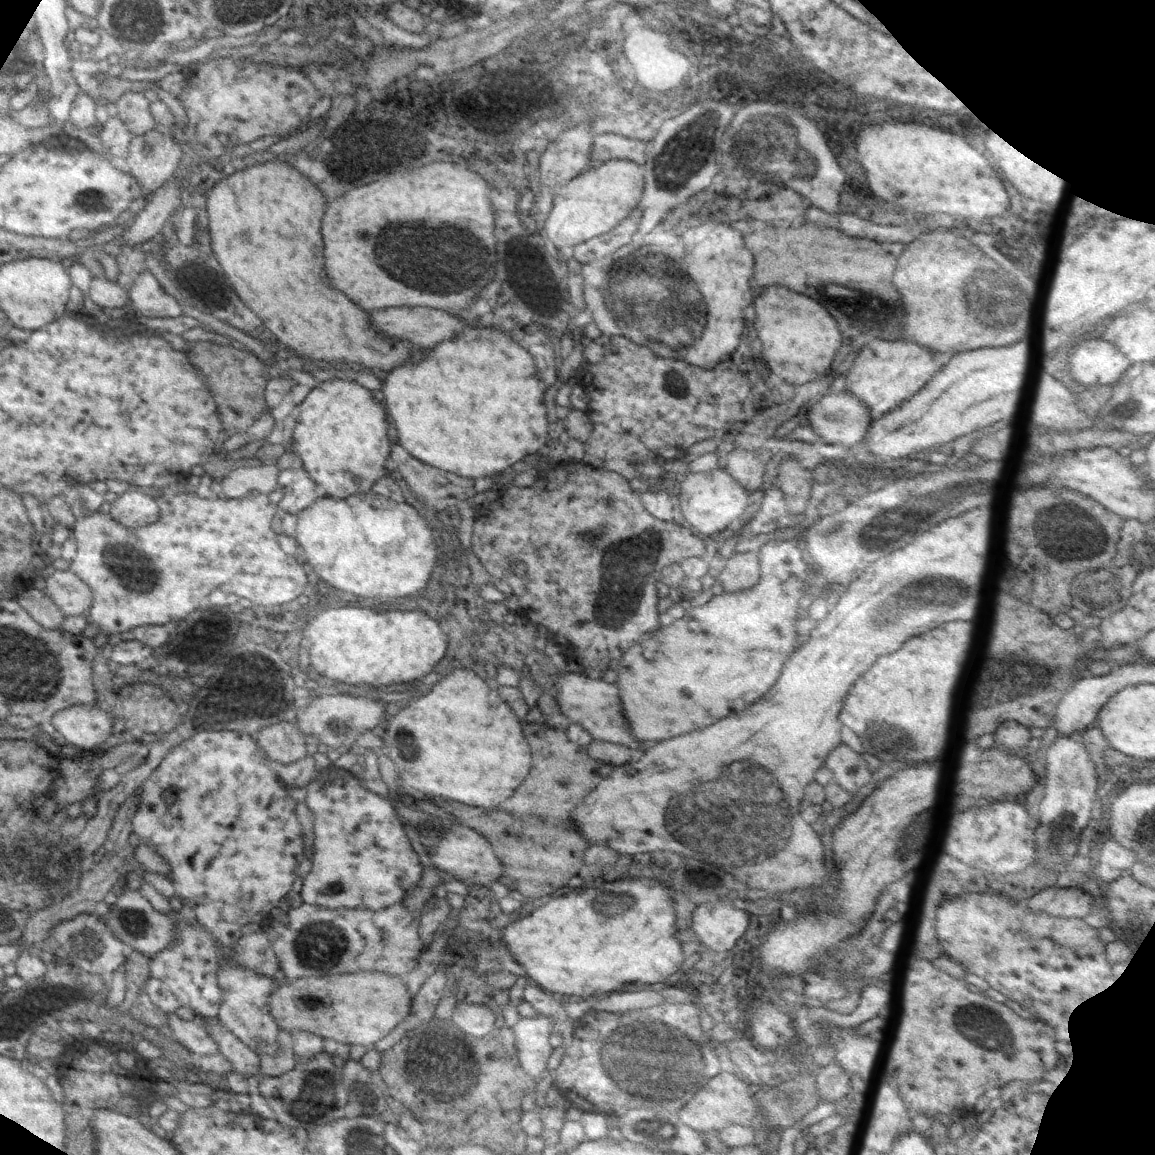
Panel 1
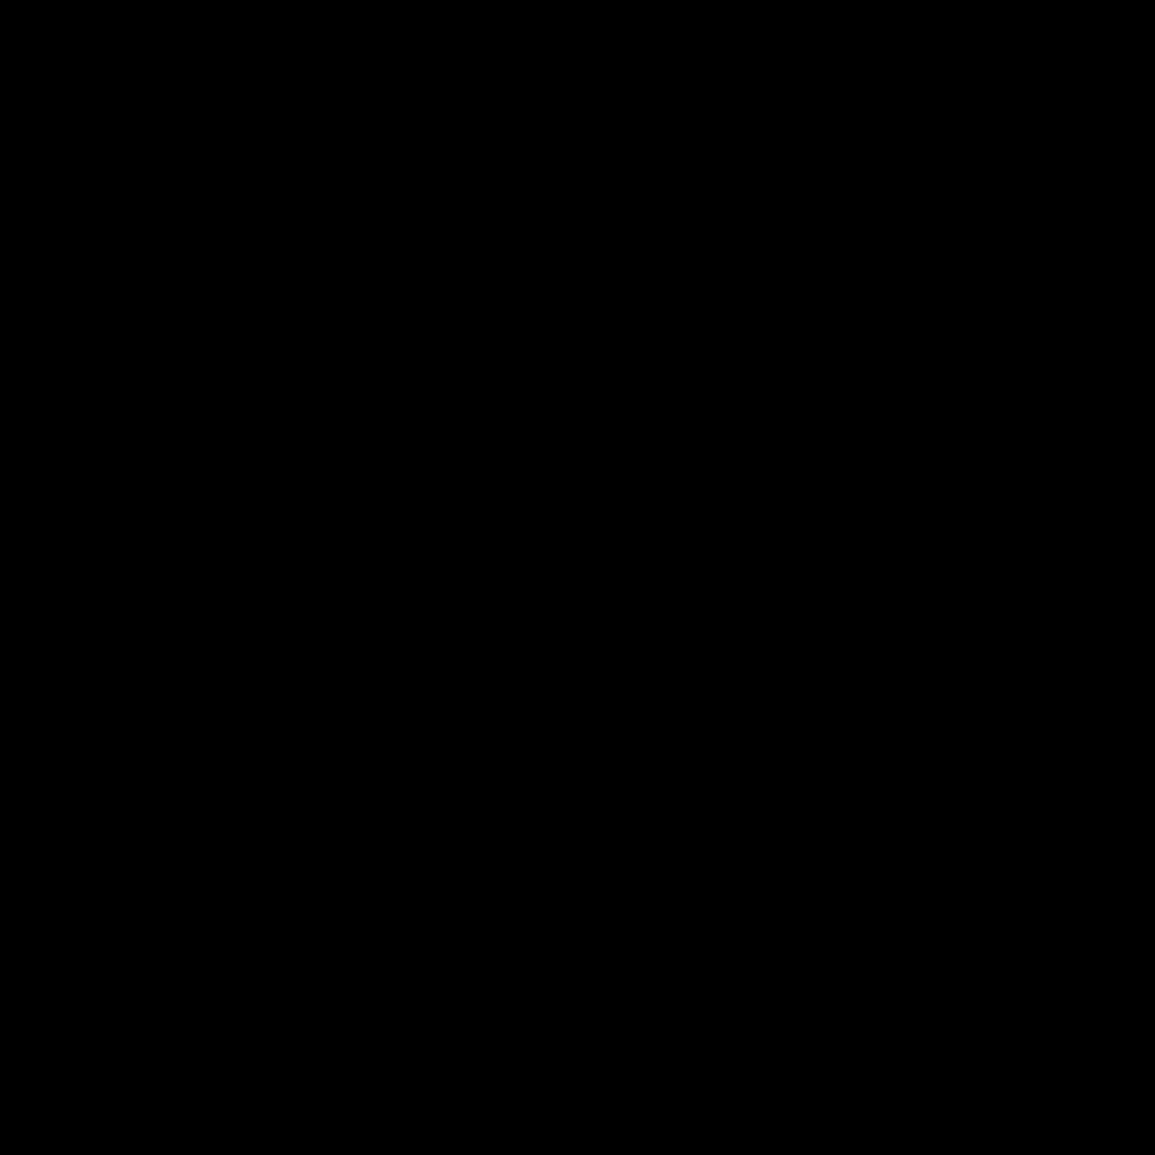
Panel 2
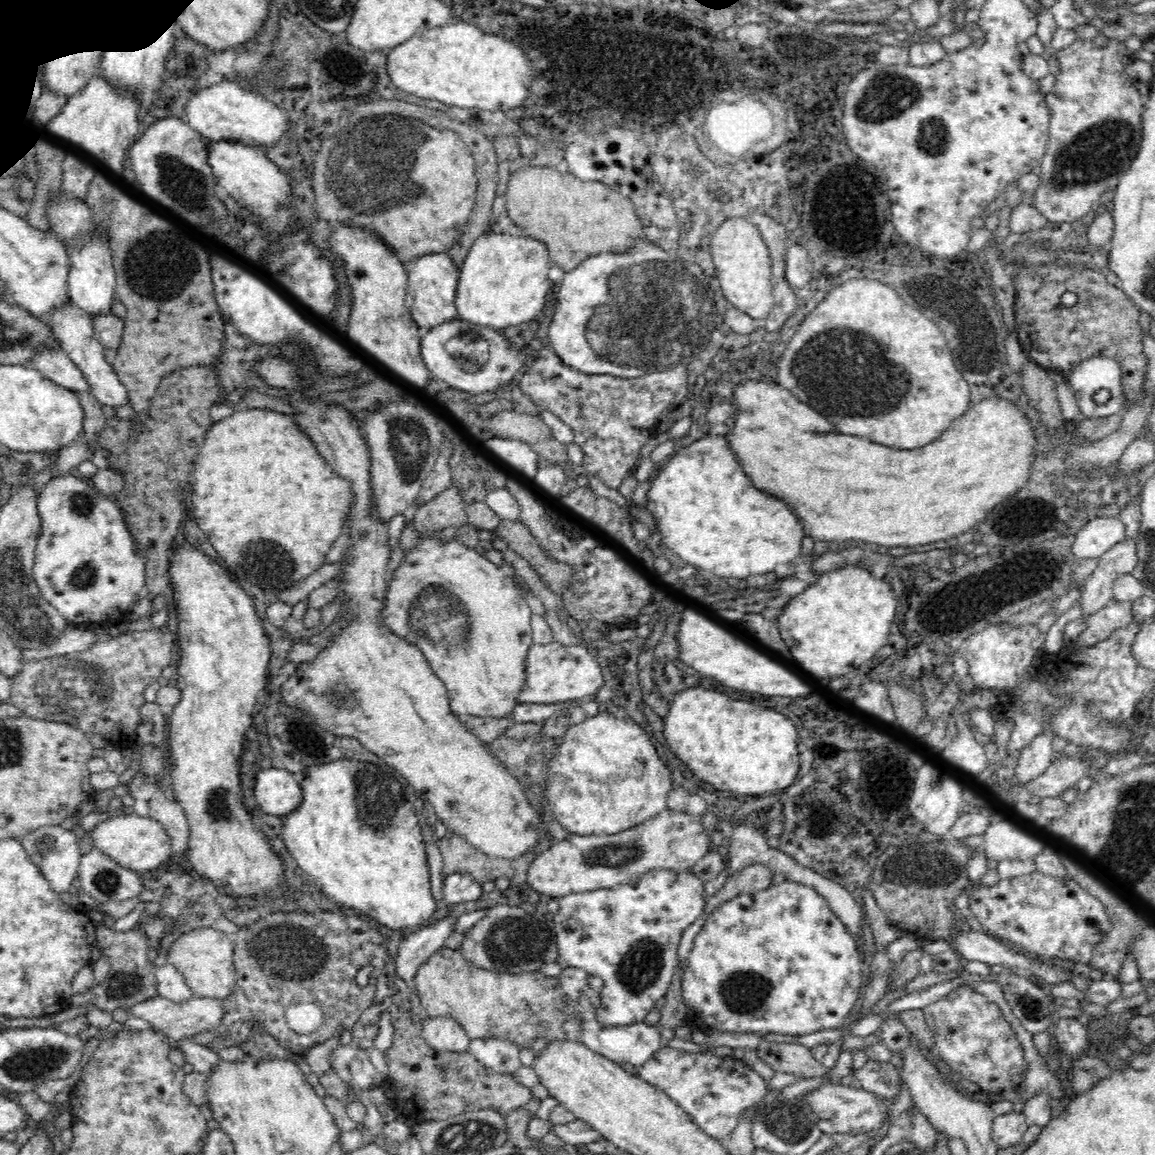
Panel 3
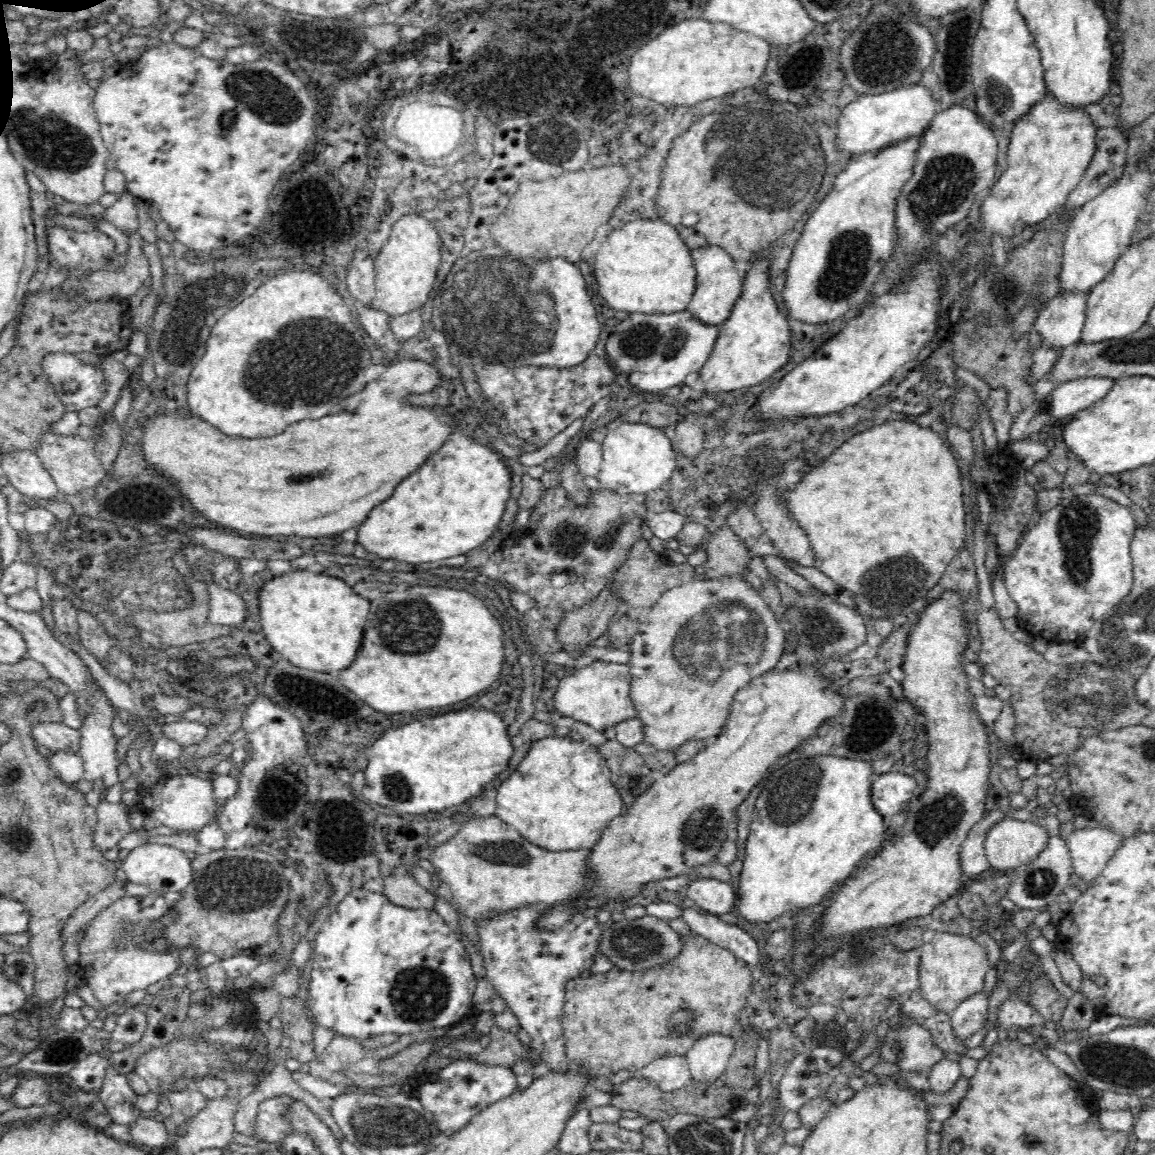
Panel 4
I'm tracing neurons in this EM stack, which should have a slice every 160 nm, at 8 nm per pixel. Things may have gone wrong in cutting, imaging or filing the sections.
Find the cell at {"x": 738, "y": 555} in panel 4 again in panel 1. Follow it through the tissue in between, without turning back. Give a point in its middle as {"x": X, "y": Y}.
{"x": 740, "y": 571}

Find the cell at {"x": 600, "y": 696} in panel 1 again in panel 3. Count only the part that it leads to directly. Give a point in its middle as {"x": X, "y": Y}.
{"x": 554, "y": 674}

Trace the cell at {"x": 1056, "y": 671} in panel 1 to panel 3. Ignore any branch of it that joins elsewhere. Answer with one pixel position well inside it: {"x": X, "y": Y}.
{"x": 155, "y": 460}

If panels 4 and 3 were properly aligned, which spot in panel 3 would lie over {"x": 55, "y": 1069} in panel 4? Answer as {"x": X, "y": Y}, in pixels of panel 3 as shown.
{"x": 1110, "y": 1053}

